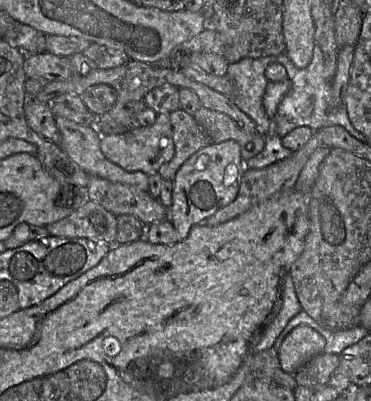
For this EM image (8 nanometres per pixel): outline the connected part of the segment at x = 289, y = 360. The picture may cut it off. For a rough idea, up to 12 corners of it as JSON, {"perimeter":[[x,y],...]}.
{"perimeter":[[298,326],[283,341],[278,357],[295,374],[324,352],[325,338]]}

